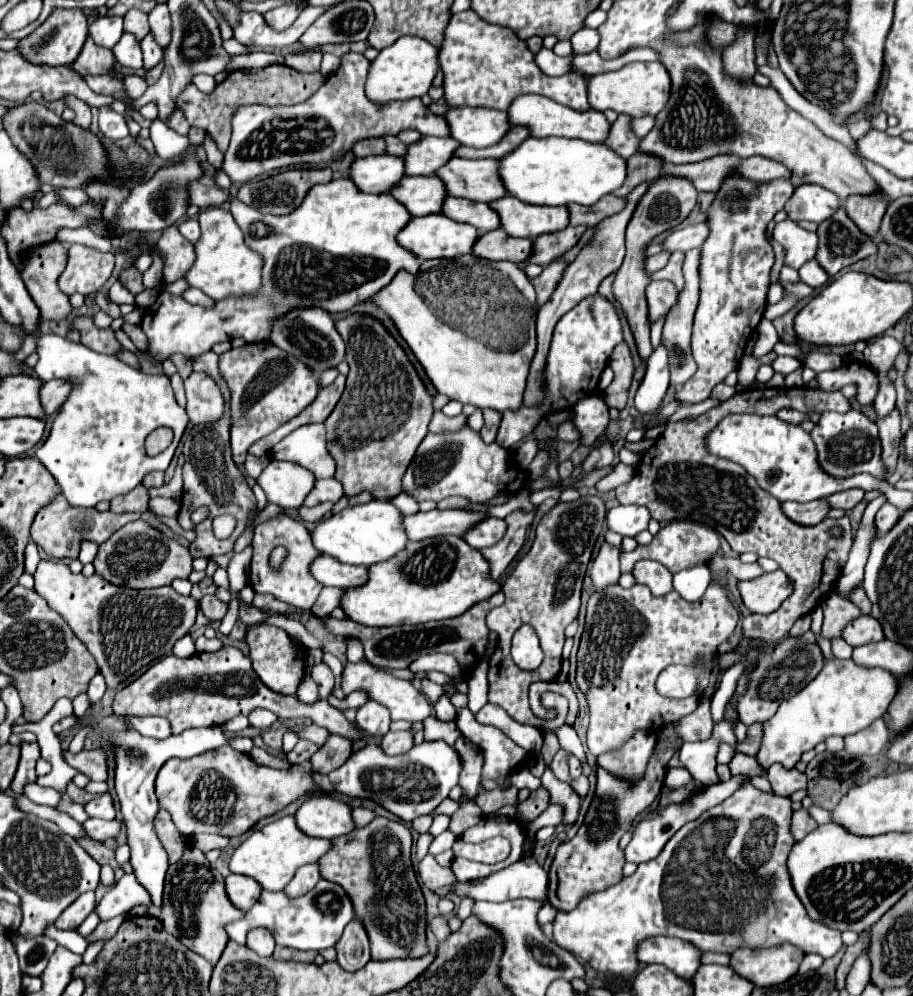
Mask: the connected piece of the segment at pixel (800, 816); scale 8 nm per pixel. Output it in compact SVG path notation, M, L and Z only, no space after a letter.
M808 809L794 811L794 817L792 817L792 833L796 835L796 841L804 839L804 837L806 837L808 833L812 833L816 827L818 827L818 823L812 819L812 815L808 813Z

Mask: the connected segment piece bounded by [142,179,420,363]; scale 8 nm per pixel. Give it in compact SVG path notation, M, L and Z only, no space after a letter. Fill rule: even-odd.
M334 179L326 185L314 185L304 197L302 205L294 213L284 217L262 215L256 209L238 201L236 195L232 195L230 213L240 225L248 247L264 255L264 289L262 289L264 297L260 297L260 301L236 301L236 313L222 313L222 309L226 309L224 303L216 305L214 309L204 309L200 305L190 305L182 297L162 291L158 295L158 309L152 313L152 319L148 323L144 321L142 325L148 337L146 357L152 363L162 363L176 353L184 355L186 359L194 359L200 353L212 349L214 343L230 341L236 337L242 337L246 343L266 341L272 319L276 315L286 313L292 307L322 307L328 313L344 313L352 305L384 289L396 277L398 271L402 269L408 273L420 271L418 257L406 251L396 239L398 233L412 219L408 209L400 201L396 201L390 193L368 195L360 191L350 179Z

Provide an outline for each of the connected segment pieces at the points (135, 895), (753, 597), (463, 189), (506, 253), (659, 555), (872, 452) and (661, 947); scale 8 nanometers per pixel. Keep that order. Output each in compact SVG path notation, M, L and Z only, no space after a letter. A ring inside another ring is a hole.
M126 873L126 875L122 875L122 879L116 885L112 885L112 889L98 903L96 913L100 915L102 921L108 921L116 915L128 915L130 909L134 909L138 905L152 907L152 897L136 881L134 873Z
M778 569L772 573L764 573L750 581L740 581L738 591L742 595L744 605L752 613L768 615L768 613L776 611L786 597L790 597L792 585L790 585L788 577L784 575L784 571Z
M452 157L448 165L436 173L448 185L450 197L466 197L470 201L492 203L502 199L508 191L500 181L498 159L460 159Z
M504 229L488 231L476 241L474 255L488 259L488 261L512 261L522 263L528 261L534 253L534 245L530 239L516 239L504 233Z
M672 521L672 523L664 525L654 535L650 545L638 545L630 553L620 553L620 569L622 569L622 573L632 573L634 565L640 559L652 559L652 561L666 565L672 573L676 573L680 569L688 569L688 567L694 567L694 565L700 565L700 563L708 563L718 549L720 549L720 535L712 527L695 521Z
M860 411L846 413L822 413L820 423L812 431L812 439L818 449L820 465L824 465L826 473L836 477L848 477L856 473L870 473L876 477L884 477L884 465L880 465L880 439L878 427Z
M652 937L640 943L640 961L642 963L660 963L678 973L684 979L696 975L702 951L690 941L680 941L672 937Z

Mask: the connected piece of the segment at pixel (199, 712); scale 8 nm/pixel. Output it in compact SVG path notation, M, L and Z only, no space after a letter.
M232 646L212 653L195 653L188 659L166 655L136 681L116 691L112 709L116 715L124 717L164 717L170 721L174 735L180 735L192 727L222 725L236 715L250 715L254 709L268 709L280 719L310 719L314 725L324 727L330 733L340 733L348 739L358 737L358 729L352 727L342 711L334 709L326 701L318 699L316 703L302 703L296 695L280 695L264 687L250 665L250 657Z

